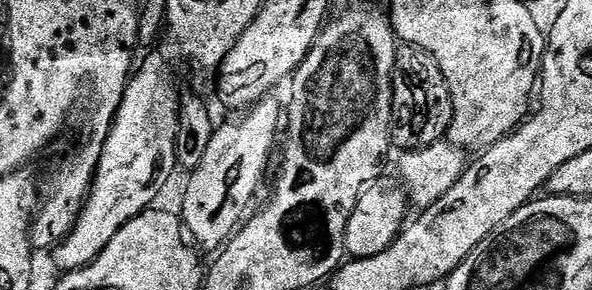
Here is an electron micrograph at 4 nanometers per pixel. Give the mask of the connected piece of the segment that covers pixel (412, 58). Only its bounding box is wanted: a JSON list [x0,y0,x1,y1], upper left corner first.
[392,45,453,152]

